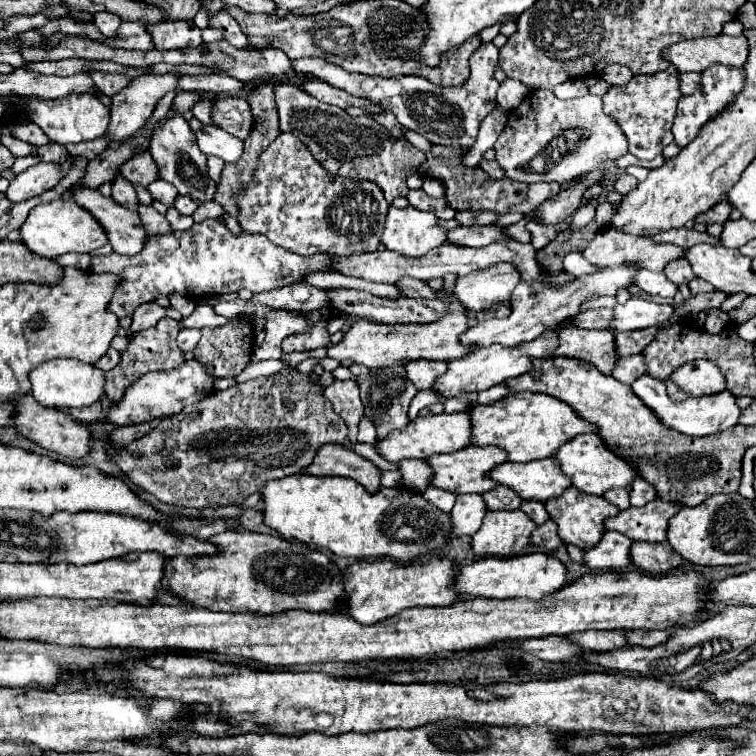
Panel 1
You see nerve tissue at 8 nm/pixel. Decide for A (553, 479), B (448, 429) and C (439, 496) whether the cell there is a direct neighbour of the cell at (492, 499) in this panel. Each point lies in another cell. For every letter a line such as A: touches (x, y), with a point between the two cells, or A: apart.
A: touches (511, 488)
B: apart
C: apart

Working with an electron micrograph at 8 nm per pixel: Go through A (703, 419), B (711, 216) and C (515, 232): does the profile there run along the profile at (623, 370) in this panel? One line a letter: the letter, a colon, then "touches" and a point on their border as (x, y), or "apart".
A: touches (637, 378)
B: apart
C: apart

